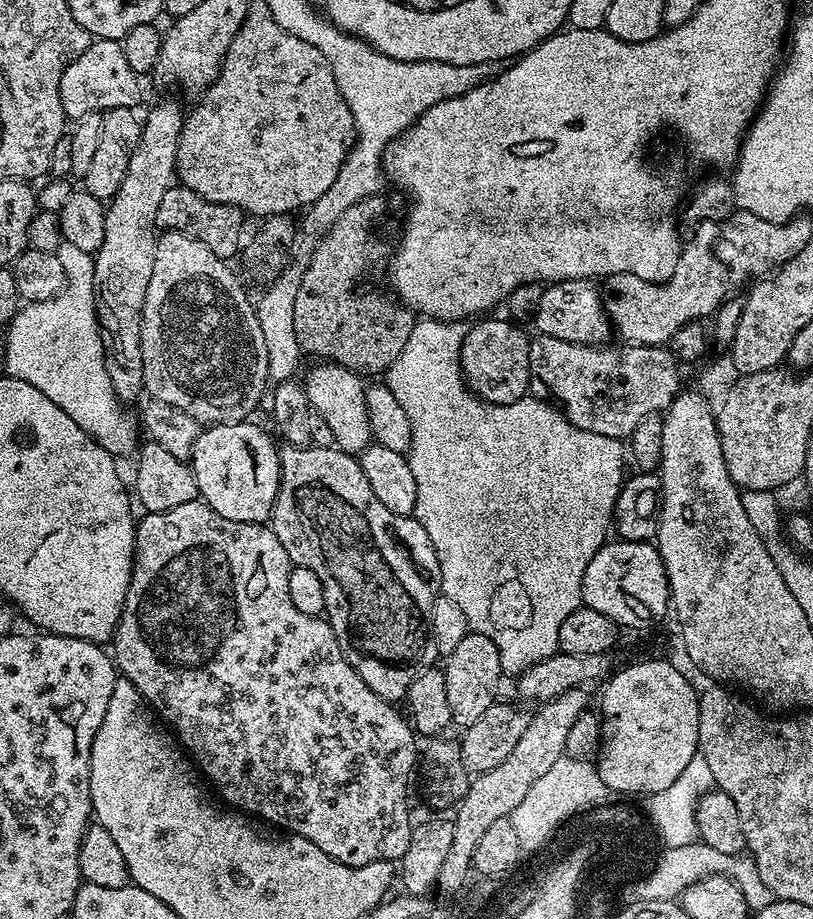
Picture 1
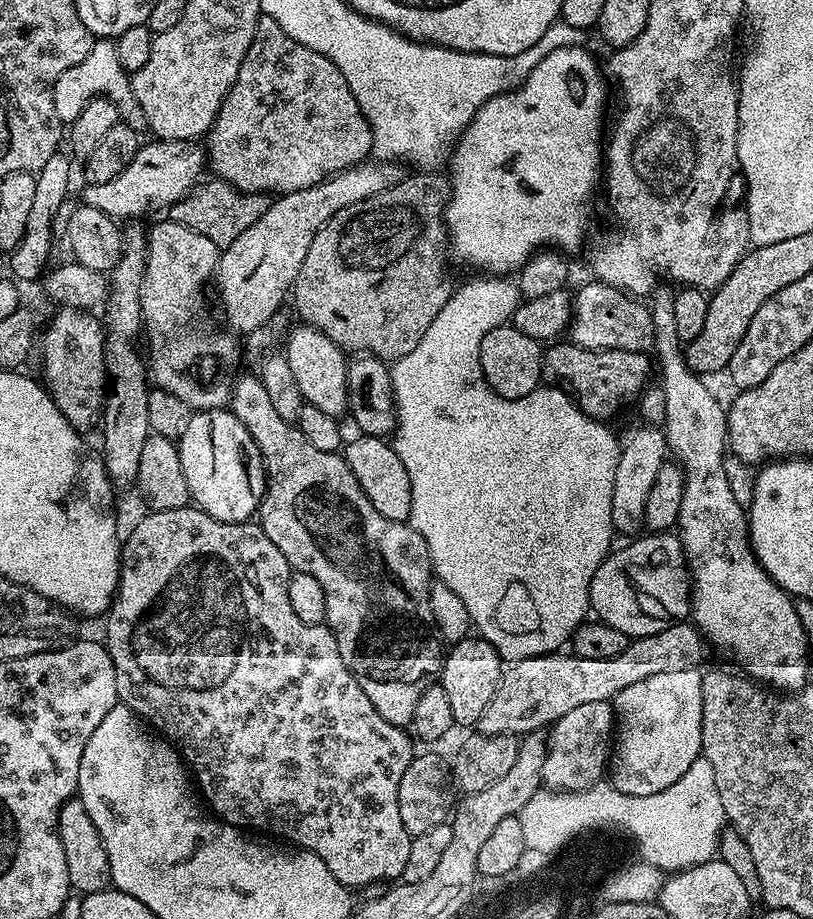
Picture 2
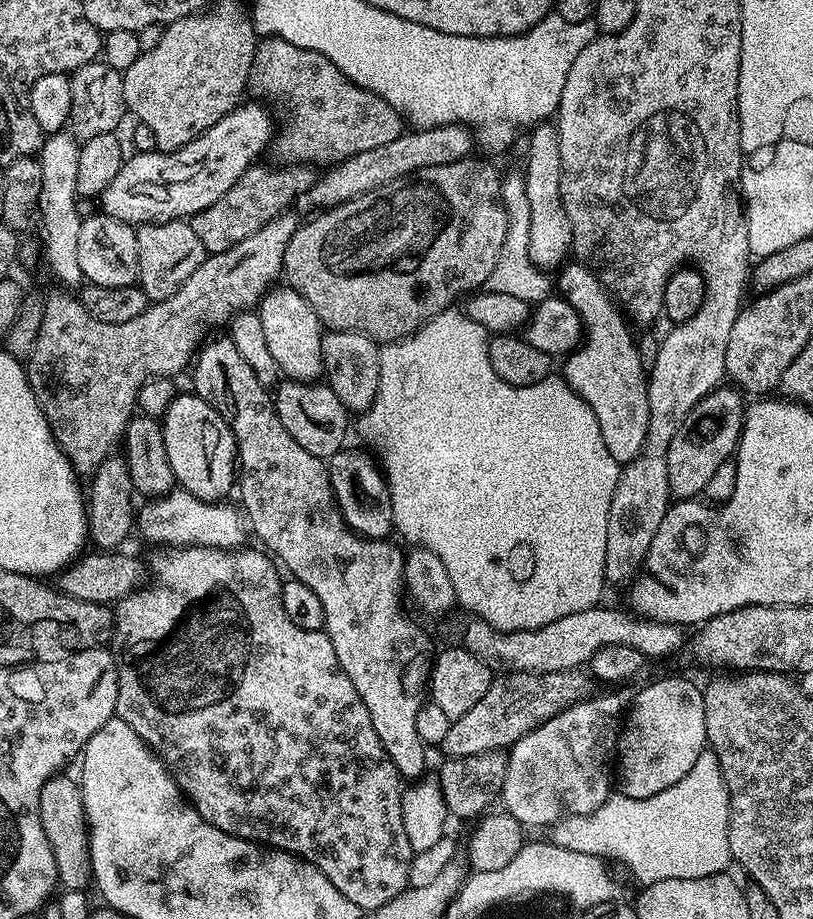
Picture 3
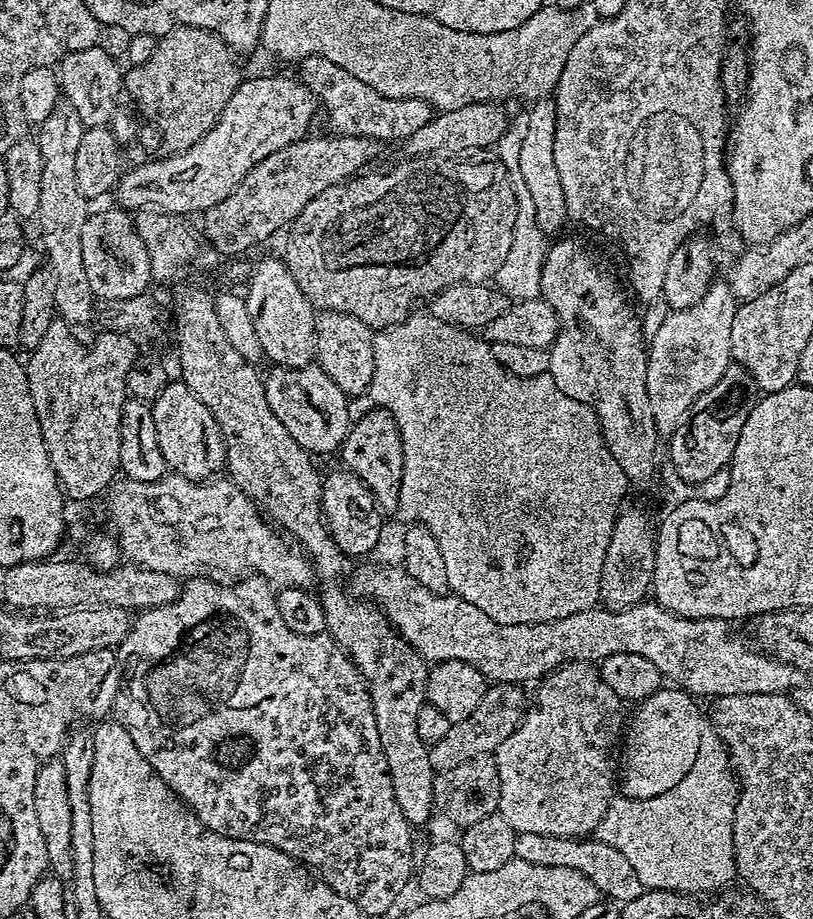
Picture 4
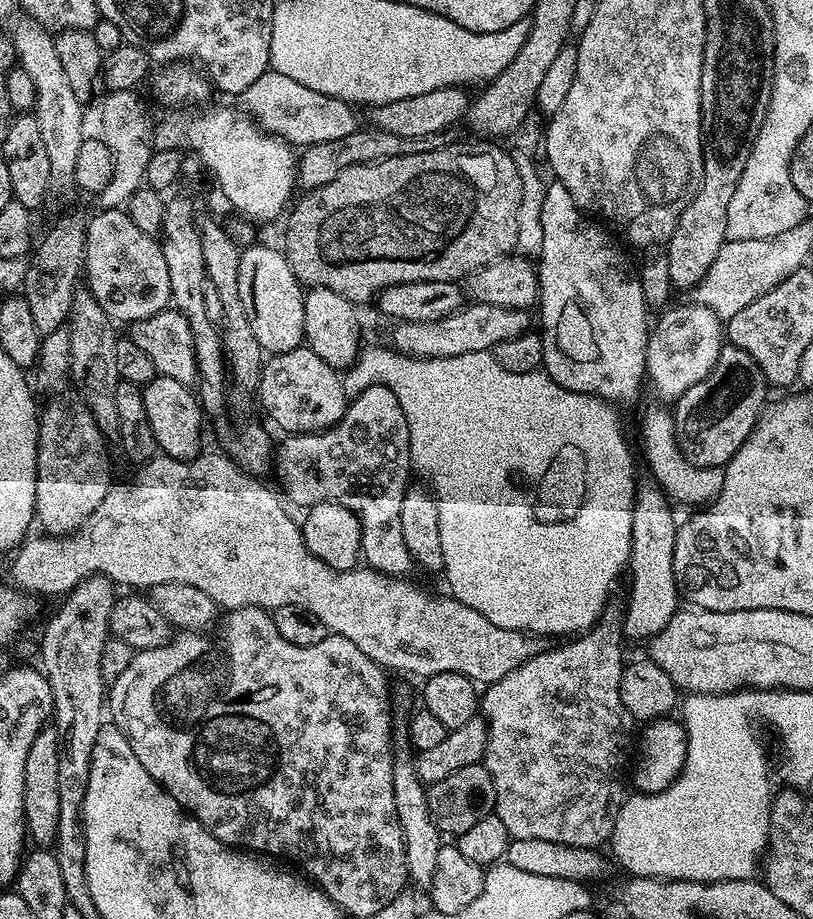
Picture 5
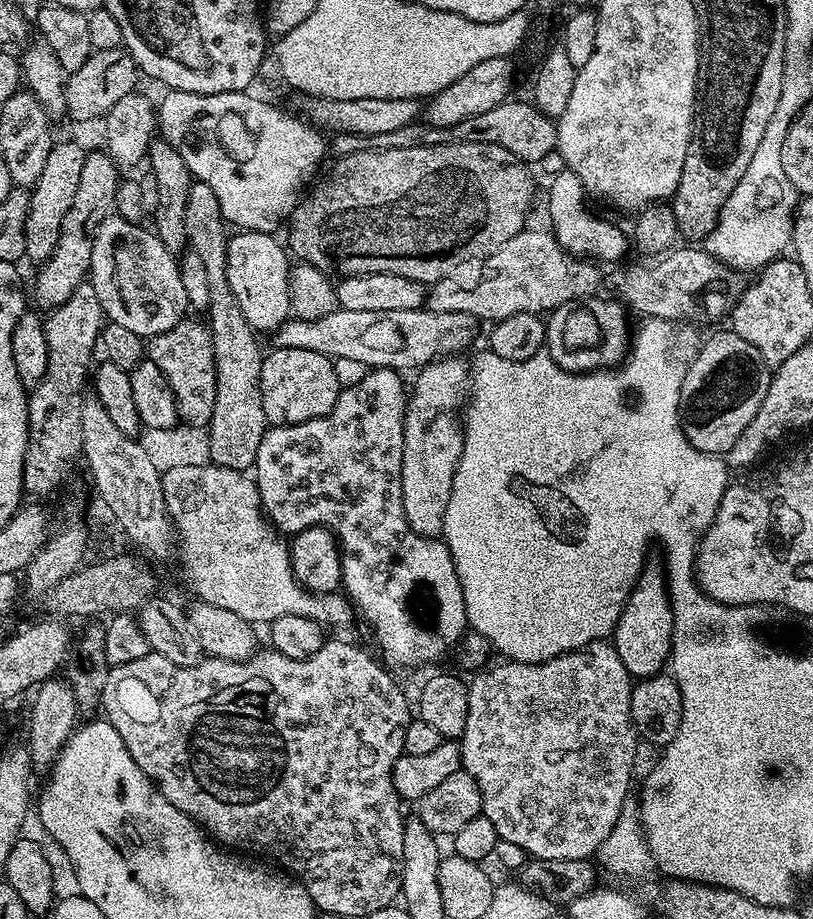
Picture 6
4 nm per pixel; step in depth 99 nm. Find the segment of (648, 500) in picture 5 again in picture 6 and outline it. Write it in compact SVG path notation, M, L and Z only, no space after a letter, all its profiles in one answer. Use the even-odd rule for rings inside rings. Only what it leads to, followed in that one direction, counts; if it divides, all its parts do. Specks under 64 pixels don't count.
M652 558L644 565L638 582L624 604L619 622L612 635L612 643L630 676L644 679L659 675L671 657L673 640L673 606L668 594L666 568L659 559Z

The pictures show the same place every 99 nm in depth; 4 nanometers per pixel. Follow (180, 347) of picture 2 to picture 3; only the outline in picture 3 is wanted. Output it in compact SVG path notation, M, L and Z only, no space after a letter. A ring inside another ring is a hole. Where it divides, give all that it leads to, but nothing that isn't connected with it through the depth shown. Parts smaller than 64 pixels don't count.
M167 220L161 224L142 224L136 228L136 241L138 242L138 258L140 259L140 274L138 277L138 287L142 289L148 296L149 301L155 302L158 300L165 300L170 298L180 288L182 282L186 282L186 278L190 278L190 274L194 274L194 270L198 270L198 266L202 266L204 257L206 255L202 242L198 242L198 234L194 234L191 223L184 220Z

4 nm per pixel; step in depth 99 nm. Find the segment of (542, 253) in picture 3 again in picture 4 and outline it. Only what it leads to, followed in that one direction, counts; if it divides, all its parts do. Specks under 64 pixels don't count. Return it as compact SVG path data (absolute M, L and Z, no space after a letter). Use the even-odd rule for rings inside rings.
M544 97L533 101L529 108L531 110L524 120L526 134L522 140L519 157L520 175L533 199L538 226L547 236L554 236L569 219L562 182L559 181L558 166L555 165L554 157L554 135L557 133L556 102L555 99Z

